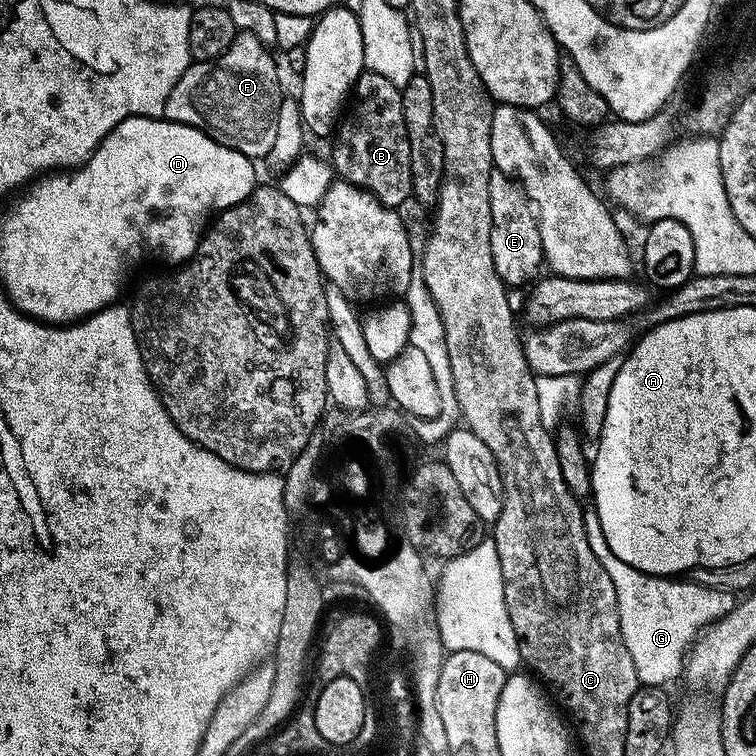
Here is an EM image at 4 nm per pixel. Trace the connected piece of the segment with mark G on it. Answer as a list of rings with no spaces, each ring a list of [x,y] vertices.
[[[585,515],[584,532],[598,562],[602,562],[604,572],[610,574],[616,587],[614,611],[620,619],[626,650],[630,650],[630,658],[634,658],[635,679],[640,679],[639,683],[644,686],[667,685],[667,680],[675,676],[677,679],[683,673],[686,657],[697,639],[692,633],[692,583],[680,578],[650,576],[622,562],[622,558],[610,550],[602,520],[596,516]]]

